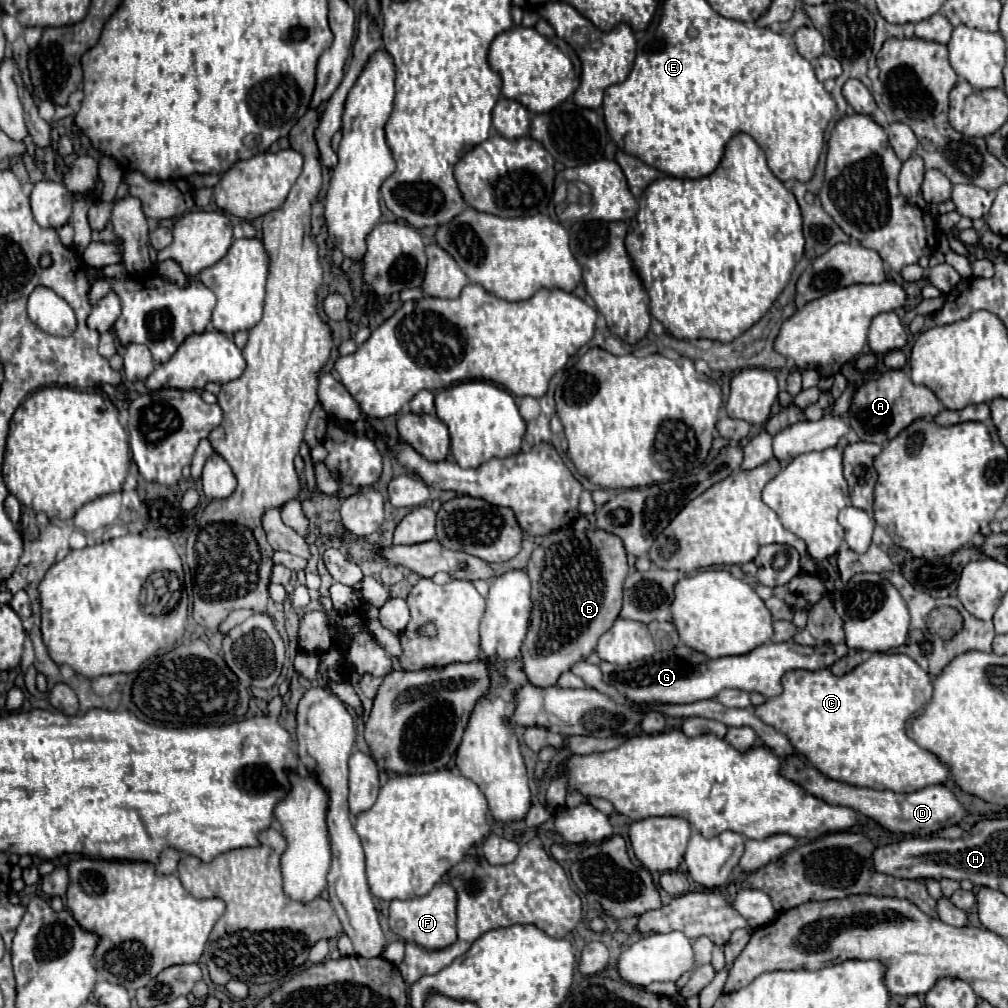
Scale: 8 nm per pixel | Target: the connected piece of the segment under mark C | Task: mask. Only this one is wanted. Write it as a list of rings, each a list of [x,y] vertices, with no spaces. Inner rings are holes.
[[[872,654],[866,662],[858,664],[844,676],[834,676],[828,668],[814,672],[786,672],[786,676],[782,676],[782,694],[766,698],[764,704],[754,706],[754,714],[762,722],[786,734],[794,750],[832,780],[842,780],[846,784],[874,790],[916,792],[918,788],[926,788],[930,784],[944,784],[948,776],[946,766],[932,752],[908,740],[904,732],[906,720],[918,708],[926,706],[930,696],[932,678],[922,668],[918,668],[914,660],[904,654]]]

